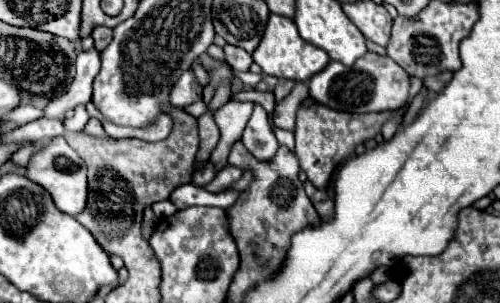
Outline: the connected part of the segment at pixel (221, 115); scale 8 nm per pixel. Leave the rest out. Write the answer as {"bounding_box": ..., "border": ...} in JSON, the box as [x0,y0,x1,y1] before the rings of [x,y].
{"bounding_box":[211,102,253,170],"border":[[[227,102],[213,112],[215,124],[219,126],[221,138],[211,154],[211,162],[219,166],[219,170],[227,164],[229,150],[235,140],[241,140],[245,124],[253,112],[253,102]]]}

